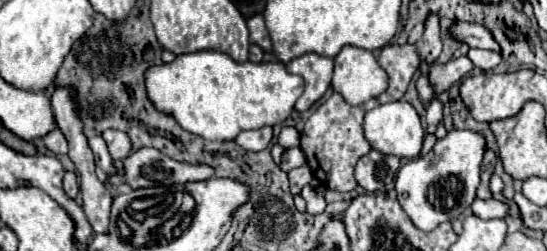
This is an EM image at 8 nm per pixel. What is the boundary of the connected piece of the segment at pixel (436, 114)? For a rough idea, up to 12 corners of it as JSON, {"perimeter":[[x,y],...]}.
{"perimeter":[[436,98],[426,110],[428,132],[442,120],[442,102]]}

